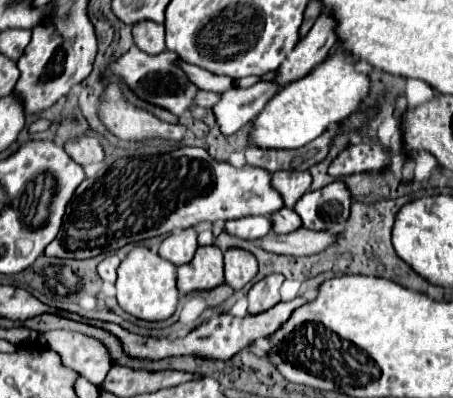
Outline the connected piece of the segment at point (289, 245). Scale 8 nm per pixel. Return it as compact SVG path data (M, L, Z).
M298 229L288 235L270 233L270 237L262 239L262 247L270 253L278 255L316 255L338 241L338 233L332 231L310 231Z

